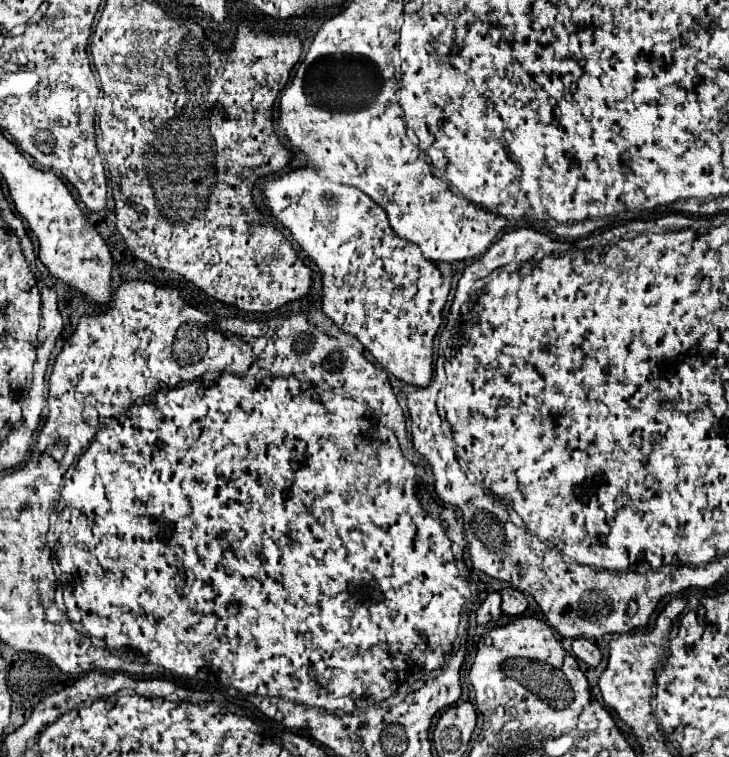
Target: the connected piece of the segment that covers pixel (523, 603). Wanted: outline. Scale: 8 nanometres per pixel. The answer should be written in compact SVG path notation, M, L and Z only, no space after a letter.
M507 587L501 591L501 597L503 597L503 603L501 603L501 609L505 615L513 617L513 615L521 615L525 609L527 609L527 599L521 591L513 589L513 587Z

